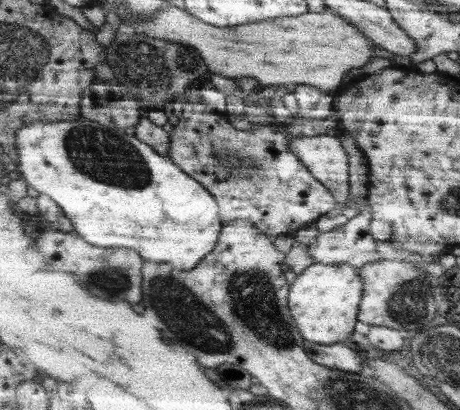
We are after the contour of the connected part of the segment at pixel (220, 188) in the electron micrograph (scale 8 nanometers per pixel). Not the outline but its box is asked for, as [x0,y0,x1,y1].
[167,107,337,237]

